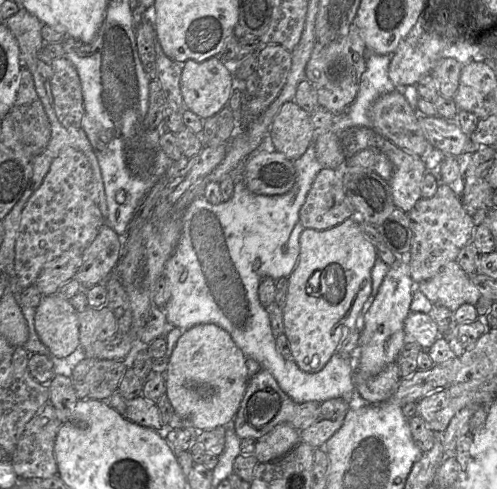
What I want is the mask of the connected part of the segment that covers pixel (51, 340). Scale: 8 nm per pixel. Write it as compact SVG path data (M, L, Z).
M59 294L43 296L39 305L35 308L34 324L39 338L55 357L67 357L80 345L78 313L70 299L66 299Z

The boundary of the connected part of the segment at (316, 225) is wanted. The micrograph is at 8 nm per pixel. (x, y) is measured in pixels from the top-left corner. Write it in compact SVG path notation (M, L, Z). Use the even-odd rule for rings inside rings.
M321 169L300 209L301 224L309 229L326 230L353 214L354 208L345 194L340 171Z

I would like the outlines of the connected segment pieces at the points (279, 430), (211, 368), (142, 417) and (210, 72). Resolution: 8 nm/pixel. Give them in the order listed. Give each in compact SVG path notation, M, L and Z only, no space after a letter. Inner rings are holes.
M280 423L256 441L254 455L260 463L279 460L300 441L300 431Z
M198 324L185 330L174 347L164 375L166 394L174 412L198 431L231 424L249 380L246 358L229 333L215 324Z
M115 391L105 402L123 417L138 425L155 431L163 427L156 403L142 395L134 399L125 399L118 391Z
M217 56L204 61L185 61L180 77L180 91L185 108L202 120L212 117L227 106L232 78L231 66L224 64Z

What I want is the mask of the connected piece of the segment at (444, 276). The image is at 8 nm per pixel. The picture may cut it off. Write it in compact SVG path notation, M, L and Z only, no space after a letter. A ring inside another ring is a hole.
M456 260L448 262L434 277L415 284L415 289L422 292L432 304L445 306L452 312L465 303L475 305L481 296Z

